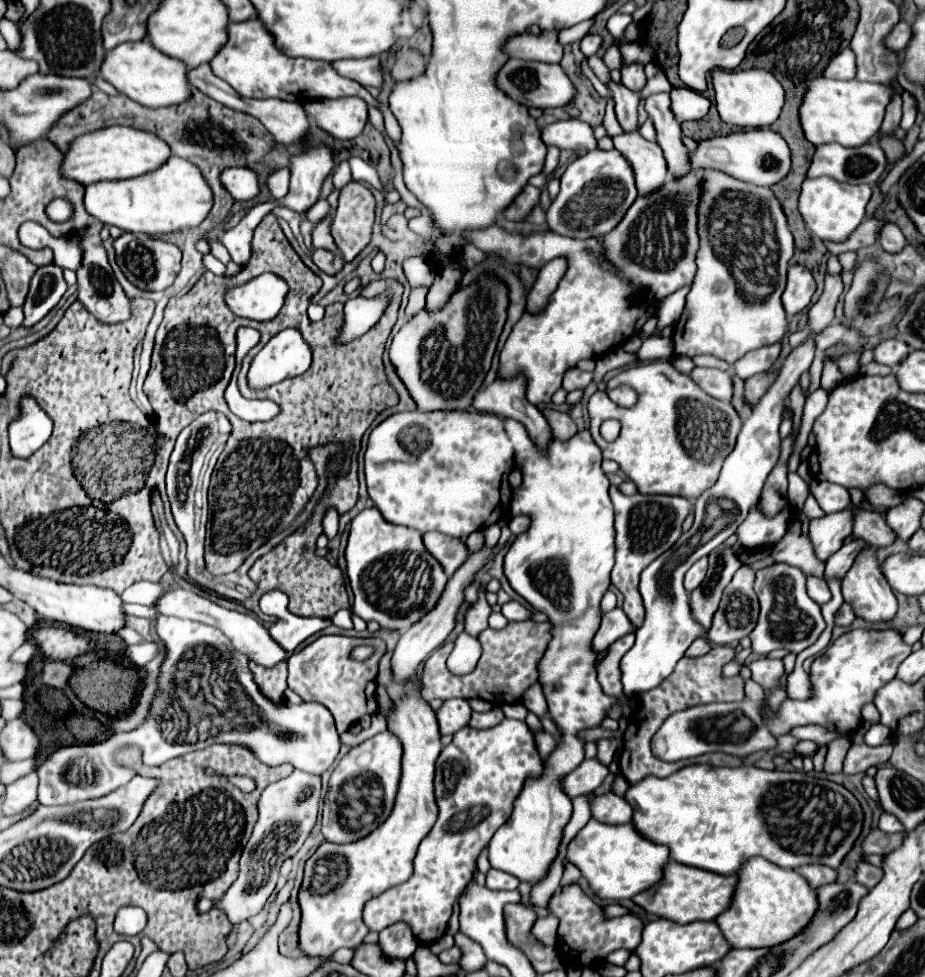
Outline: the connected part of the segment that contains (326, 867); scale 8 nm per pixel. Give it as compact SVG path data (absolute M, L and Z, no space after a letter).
M408 691L402 703L394 703L394 711L386 717L386 721L388 721L388 729L402 741L402 747L404 747L402 779L400 779L400 789L396 795L396 805L390 817L376 831L372 831L372 835L356 843L348 843L348 845L336 845L336 843L324 841L318 847L318 851L312 855L312 859L306 861L306 873L304 873L304 881L300 887L300 909L302 909L300 947L306 953L320 953L328 957L340 947L354 949L364 941L364 937L370 931L362 921L364 903L388 891L390 887L404 883L412 875L412 859L416 855L416 849L420 841L424 839L424 835L432 829L438 817L438 805L434 799L434 763L440 755L442 745L440 745L436 713L414 691Z

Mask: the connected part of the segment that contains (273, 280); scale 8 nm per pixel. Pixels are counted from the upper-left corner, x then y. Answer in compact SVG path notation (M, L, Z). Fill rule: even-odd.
M262 273L242 287L234 287L226 295L228 307L246 319L268 321L278 315L288 295L288 285L274 273Z

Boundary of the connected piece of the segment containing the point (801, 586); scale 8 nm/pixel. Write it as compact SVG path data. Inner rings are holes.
M774 563L766 569L756 571L756 595L760 599L760 619L752 631L752 651L766 657L774 649L786 649L800 653L814 645L820 633L826 629L820 605L806 593L806 575L788 563Z

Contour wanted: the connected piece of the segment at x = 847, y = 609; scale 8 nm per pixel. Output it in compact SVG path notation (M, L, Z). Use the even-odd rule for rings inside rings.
M844 601L842 607L840 607L838 613L836 613L836 625L850 625L854 619L856 619L856 613L854 613L852 605L848 605L848 603Z

